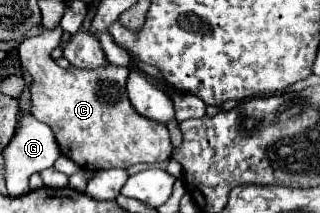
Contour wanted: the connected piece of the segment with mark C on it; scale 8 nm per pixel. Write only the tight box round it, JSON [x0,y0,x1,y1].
[19,26,173,170]

